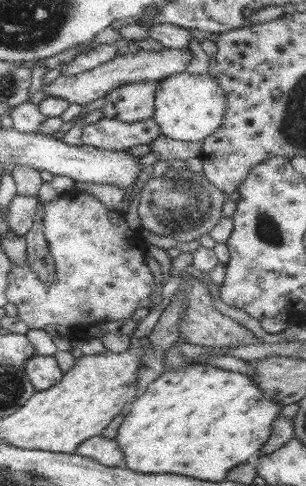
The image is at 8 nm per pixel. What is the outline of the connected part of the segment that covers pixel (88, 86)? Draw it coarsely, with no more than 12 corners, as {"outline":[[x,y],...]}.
{"outline":[[188,48],[141,50],[42,85],[85,106],[107,91],[186,70]]}

